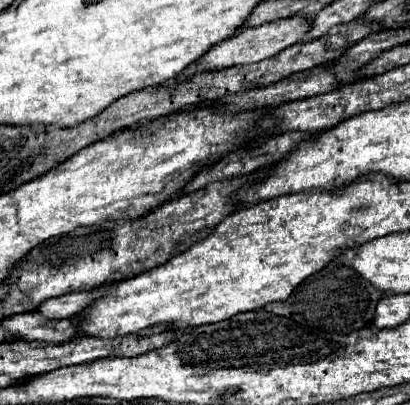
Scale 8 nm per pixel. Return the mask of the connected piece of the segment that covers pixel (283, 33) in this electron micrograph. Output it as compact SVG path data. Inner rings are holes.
M293 16L293 18L285 18L285 20L277 20L265 26L257 26L257 28L245 28L243 32L237 32L237 36L231 36L227 40L221 40L219 44L215 44L209 52L205 52L199 60L195 60L193 64L189 64L185 68L185 72L181 74L181 78L191 78L197 72L205 72L205 70L221 70L221 68L231 68L231 66L245 66L245 64L253 64L257 60L265 60L271 58L275 54L279 54L281 50L293 46L295 42L299 42L305 36L305 30L309 20L303 16Z

